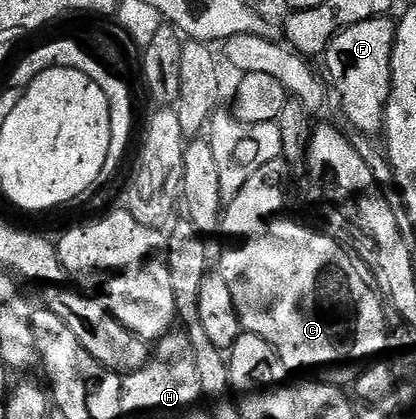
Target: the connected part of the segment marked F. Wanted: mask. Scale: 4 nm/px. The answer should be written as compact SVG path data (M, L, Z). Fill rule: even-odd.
M390 16L368 18L368 22L356 22L340 30L326 47L324 61L330 75L329 87L338 95L346 120L358 132L366 136L382 132L382 117L392 82L392 54L396 24ZM334 87L334 88L333 88Z

